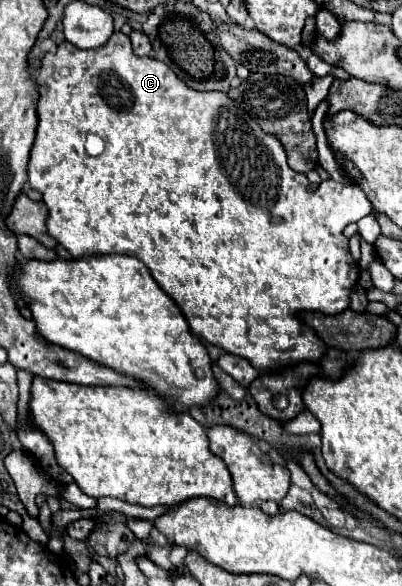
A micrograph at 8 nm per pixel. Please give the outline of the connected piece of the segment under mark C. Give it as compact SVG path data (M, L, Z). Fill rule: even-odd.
M114 31L104 47L82 51L68 41L62 41L56 47L56 53L44 53L40 75L36 79L38 85L38 139L32 145L32 153L28 162L28 183L32 189L44 195L44 203L48 207L46 229L48 233L70 251L74 259L84 259L92 255L112 255L124 253L138 257L148 269L152 269L152 277L156 283L178 303L182 309L190 331L208 343L248 359L256 369L276 369L288 363L298 361L318 361L326 347L324 343L302 325L294 313L298 311L320 311L320 313L342 313L348 309L348 297L352 287L358 281L358 265L350 255L348 237L344 237L344 227L352 221L362 219L366 213L372 213L372 205L366 195L356 185L342 185L332 179L324 180L310 194L310 181L306 175L296 173L288 167L286 151L278 137L270 133L262 133L258 123L244 115L236 101L232 101L222 91L196 91L190 89L166 63L152 57L138 57L130 45L130 37L122 31ZM88 133L96 133L104 141L104 153L98 157L90 157L84 149L84 141Z

